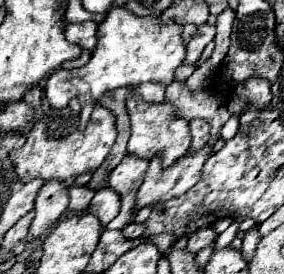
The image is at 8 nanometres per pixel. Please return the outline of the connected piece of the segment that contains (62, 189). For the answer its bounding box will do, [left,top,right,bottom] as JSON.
[26,181,68,241]

